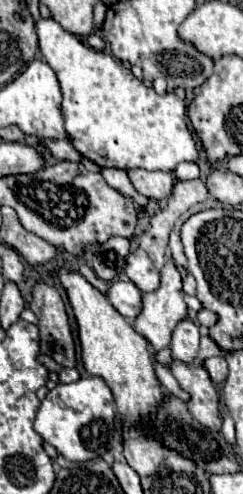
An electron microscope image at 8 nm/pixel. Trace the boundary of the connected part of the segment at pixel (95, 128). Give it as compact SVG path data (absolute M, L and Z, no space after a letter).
M52 18L36 22L38 46L62 86L64 126L74 148L100 168L144 168L174 172L184 160L196 162L198 148L186 124L186 104L174 92L158 96L106 52L84 46Z

